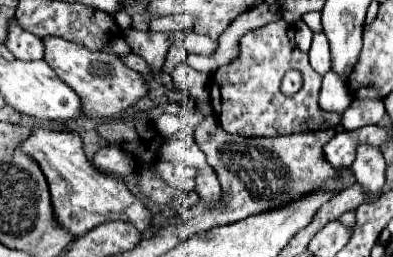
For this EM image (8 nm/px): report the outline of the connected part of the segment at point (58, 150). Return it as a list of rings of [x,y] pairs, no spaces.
[[[35,125],[35,127],[29,127],[29,137],[23,139],[17,149],[19,149],[21,153],[31,155],[31,157],[39,163],[39,167],[41,167],[41,171],[43,171],[47,183],[49,183],[53,217],[55,217],[55,221],[59,223],[59,227],[65,229],[67,233],[71,233],[71,235],[77,237],[77,235],[87,233],[89,229],[93,229],[95,225],[99,225],[99,223],[103,223],[103,221],[117,221],[117,219],[125,219],[125,221],[127,221],[127,219],[131,217],[133,225],[141,231],[141,235],[147,235],[147,231],[149,231],[149,227],[151,227],[151,215],[149,215],[149,211],[145,209],[145,205],[143,205],[139,199],[135,199],[135,197],[129,193],[129,189],[125,187],[123,181],[119,181],[117,177],[111,177],[111,175],[101,173],[99,169],[95,169],[95,167],[87,161],[87,157],[85,157],[85,153],[83,153],[83,147],[81,147],[81,137],[79,137],[79,133],[69,131],[69,129],[65,129],[65,131],[51,131],[51,129],[43,129],[43,127],[37,127],[37,125]]]

